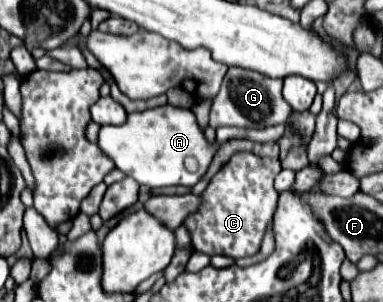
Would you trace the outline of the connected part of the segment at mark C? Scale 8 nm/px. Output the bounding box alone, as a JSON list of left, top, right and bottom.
[185,152,279,260]

